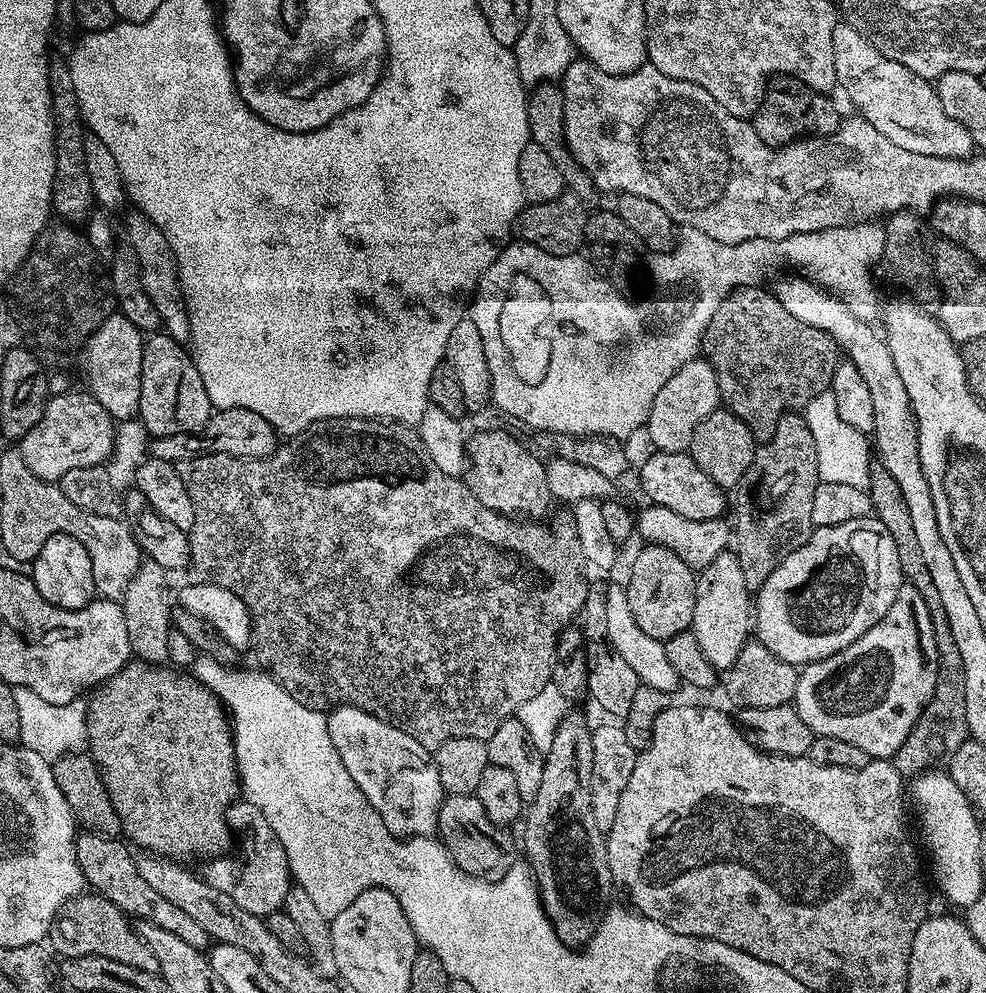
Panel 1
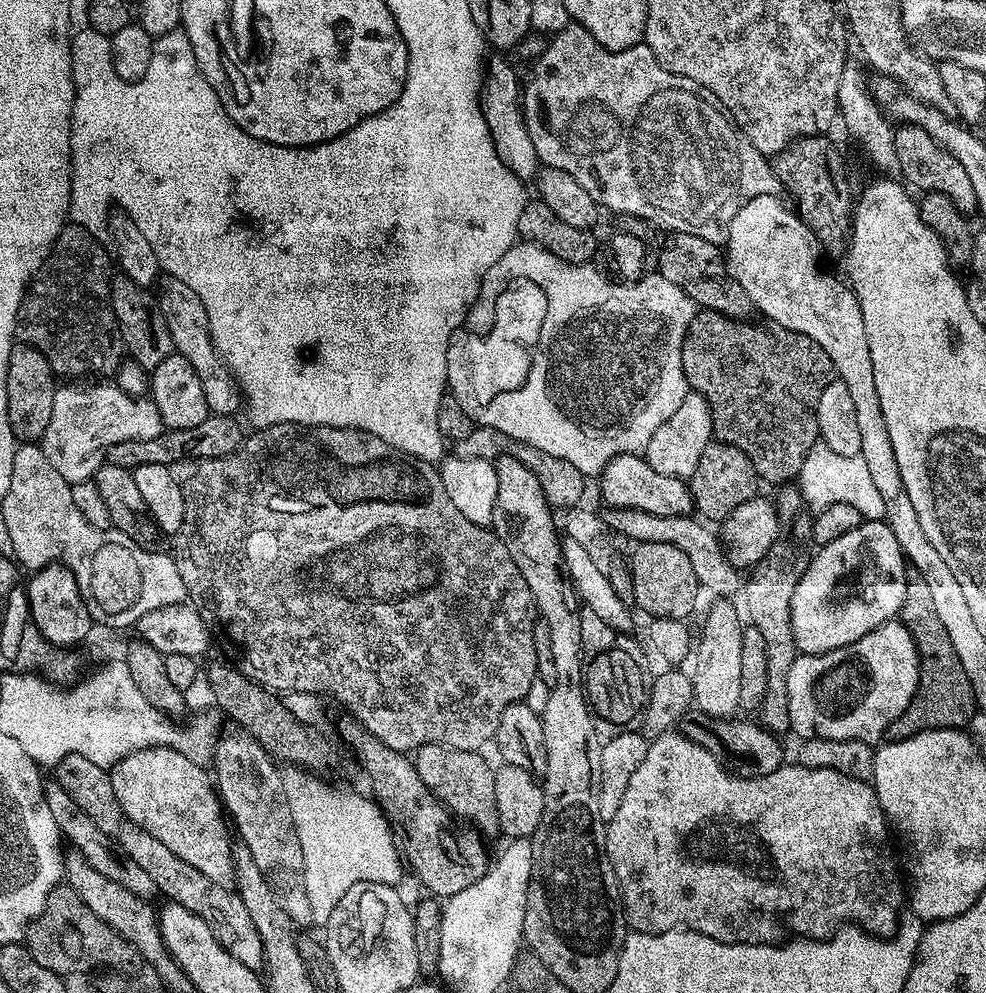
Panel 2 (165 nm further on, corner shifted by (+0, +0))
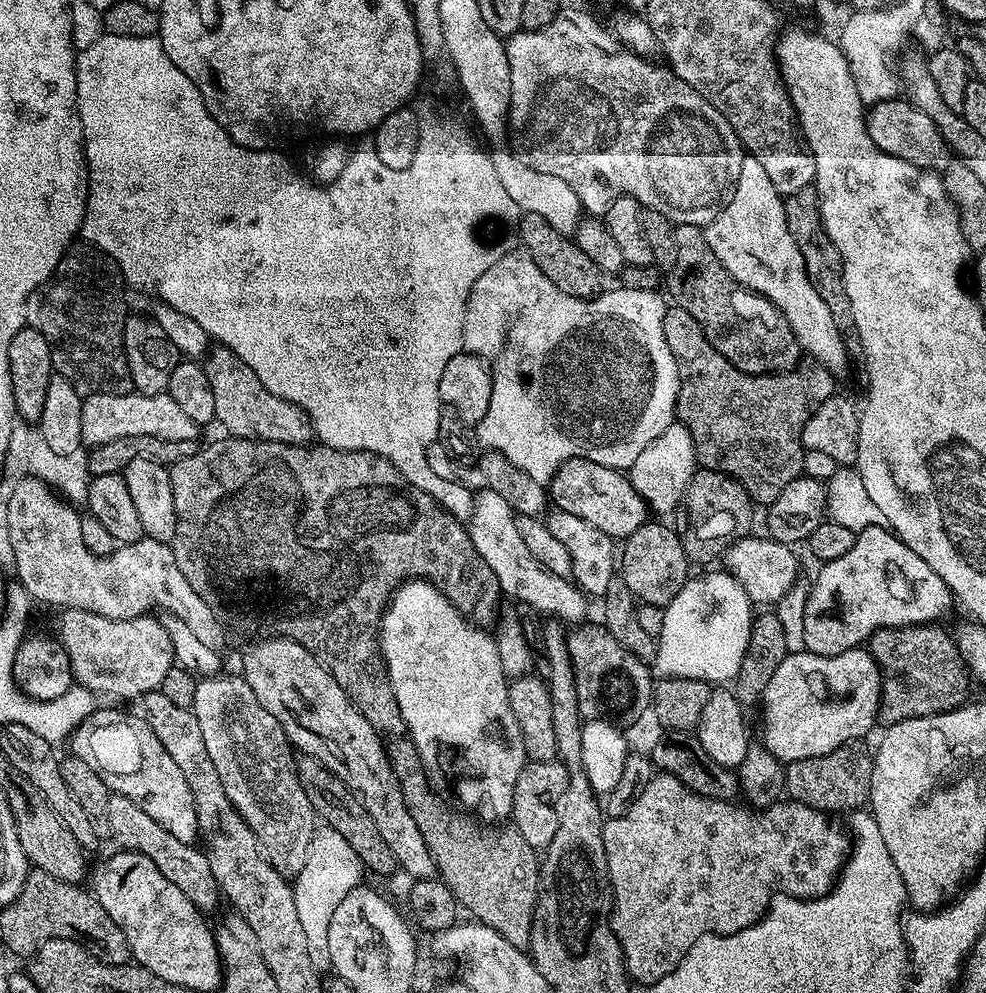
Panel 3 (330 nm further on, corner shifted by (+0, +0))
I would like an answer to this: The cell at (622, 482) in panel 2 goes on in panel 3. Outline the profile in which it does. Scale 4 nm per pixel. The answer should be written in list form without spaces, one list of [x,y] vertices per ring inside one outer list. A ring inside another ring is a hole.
[[[570,458],[562,462],[554,478],[546,485],[547,495],[554,503],[555,511],[574,514],[582,522],[590,522],[597,530],[602,530],[614,542],[627,540],[634,530],[649,523],[650,509],[642,497],[634,490],[627,475],[619,468],[607,468],[586,458]]]

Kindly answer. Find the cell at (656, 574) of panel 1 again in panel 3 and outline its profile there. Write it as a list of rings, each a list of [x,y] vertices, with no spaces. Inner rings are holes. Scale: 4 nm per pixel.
[[[649,522],[634,530],[634,534],[623,541],[618,556],[618,575],[626,582],[626,586],[630,586],[640,604],[665,606],[689,580],[688,564],[690,565],[690,556],[686,548],[684,552],[679,534],[664,524]]]

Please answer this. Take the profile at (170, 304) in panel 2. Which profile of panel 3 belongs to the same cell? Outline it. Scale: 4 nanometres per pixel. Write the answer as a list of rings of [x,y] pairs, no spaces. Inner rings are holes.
[[[216,346],[207,353],[206,371],[210,378],[210,390],[214,390],[215,423],[225,428],[228,436],[243,440],[265,440],[283,444],[308,444],[313,439],[312,422],[302,409],[270,394],[262,382],[231,350]]]

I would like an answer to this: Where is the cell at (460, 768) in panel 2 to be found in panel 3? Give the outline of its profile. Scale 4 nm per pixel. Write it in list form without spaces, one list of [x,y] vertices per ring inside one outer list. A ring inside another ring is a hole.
[[[389,739],[386,749],[390,766],[400,783],[402,798],[410,810],[410,818],[414,818],[419,833],[426,840],[426,846],[436,863],[438,878],[443,884],[450,886],[450,894],[454,894],[457,905],[461,909],[468,908],[469,914],[472,915],[469,917],[473,921],[498,930],[498,934],[502,934],[506,942],[527,949],[532,919],[536,917],[541,857],[524,841],[522,834],[518,834],[514,826],[507,826],[508,828],[502,829],[501,832],[495,832],[492,828],[471,828],[462,817],[451,816],[446,809],[440,808],[435,794],[428,789],[430,787],[428,773],[425,772],[424,765],[420,763],[420,755],[416,753],[416,747],[412,745],[411,739]]]

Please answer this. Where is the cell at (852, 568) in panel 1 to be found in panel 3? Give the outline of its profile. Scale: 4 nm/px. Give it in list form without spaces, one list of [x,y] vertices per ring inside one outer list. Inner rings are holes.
[[[884,526],[857,531],[854,546],[842,558],[821,563],[819,567],[820,573],[804,604],[808,624],[800,628],[808,639],[807,651],[814,654],[833,656],[847,648],[859,648],[880,628],[940,622],[954,608],[954,597],[946,582]]]

